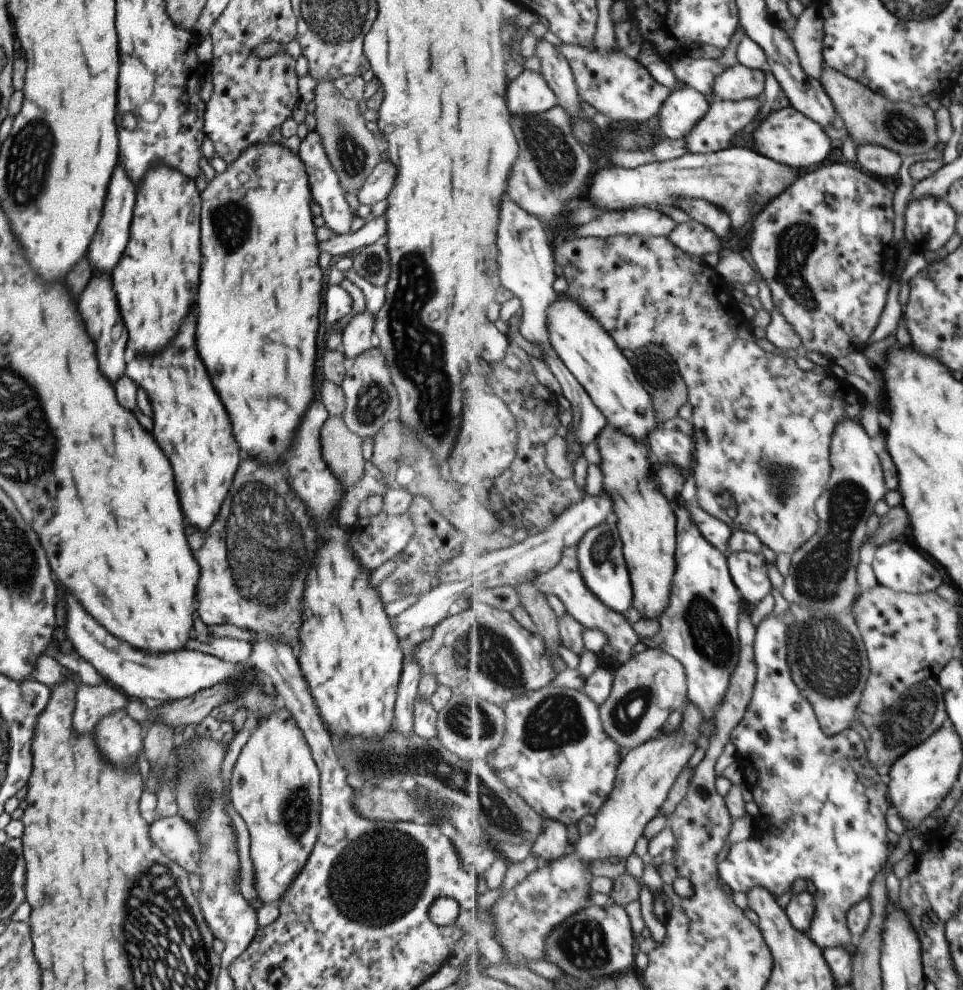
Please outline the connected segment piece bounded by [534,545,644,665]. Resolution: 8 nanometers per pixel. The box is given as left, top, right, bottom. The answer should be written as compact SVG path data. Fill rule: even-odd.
M578 545L566 548L563 551L561 562L553 570L540 575L534 580L534 583L545 593L553 594L565 606L575 619L580 620L587 629L599 629L608 637L609 642L603 648L602 652L609 656L612 661L617 661L619 665L626 663L632 656L633 646L637 642L644 641L637 631L633 628L627 618L620 612L609 608L586 583L582 570L580 569L580 558L578 556Z

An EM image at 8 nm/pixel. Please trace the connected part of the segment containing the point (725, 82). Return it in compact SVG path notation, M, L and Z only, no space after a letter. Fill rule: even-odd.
M738 62L716 78L713 90L718 100L724 101L737 102L761 97L765 90L765 71L747 68Z

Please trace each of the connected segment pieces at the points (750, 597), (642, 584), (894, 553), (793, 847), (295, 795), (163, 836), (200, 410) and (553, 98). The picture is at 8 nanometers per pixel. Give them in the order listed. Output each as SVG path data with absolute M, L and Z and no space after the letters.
M743 551L728 556L730 570L740 593L748 602L759 604L771 594L773 586L769 580L767 560L761 553Z
M607 426L600 432L596 444L601 456L602 490L612 495L614 519L632 573L634 608L642 613L643 619L659 619L669 606L676 576L678 518L674 504L663 496L660 484L653 478L653 452L647 439L640 441L619 427Z
M893 541L879 544L874 550L872 564L879 584L892 588L898 593L925 594L937 590L943 584L943 574L937 570L937 566L906 542Z
M788 609L779 617L768 614L766 618L761 620L756 636L758 679L756 689L754 690L754 697L752 698L751 704L748 706L748 712L745 713L744 720L740 722L740 725L737 726L732 734L732 743L736 748L736 762L740 764L740 767L745 773L745 785L751 790L753 798L759 806L759 814L770 822L771 828L769 828L767 832L756 831L749 840L731 844L727 858L719 864L720 878L731 888L732 892L744 892L747 894L756 886L764 886L776 897L789 891L791 884L793 884L797 878L811 880L816 888L816 915L814 916L811 928L808 930L808 934L823 950L835 947L849 949L851 947L851 952L853 953L856 948L857 940L855 940L854 934L848 925L848 914L858 903L868 898L869 892L871 892L869 888L873 886L875 876L877 876L877 874L883 870L883 866L887 864L887 850L889 850L887 834L889 834L890 830L886 819L887 813L890 811L889 802L887 802L888 782L885 782L872 765L868 757L868 748L865 746L865 742L863 742L863 738L861 738L861 734L859 734L856 728L851 726L839 735L826 735L823 727L820 725L812 702L809 702L809 699L801 694L799 687L795 684L792 670L789 670L791 666L788 659L788 634L794 619L795 617L793 618L793 615L790 614Z
M282 705L258 723L232 768L229 796L249 835L253 886L263 906L275 905L305 864L320 825L320 780L296 720Z
M181 815L160 817L148 826L148 835L170 861L176 862L187 873L198 872L202 846L198 844L198 834L194 826L191 826Z
M193 312L185 314L177 336L170 342L157 354L129 360L125 374L143 388L151 402L153 438L171 462L183 514L189 518L191 526L205 530L229 492L239 462L239 448L233 440L227 412L197 356Z
M524 69L509 84L509 110L513 114L539 114L560 104L560 98L539 71Z

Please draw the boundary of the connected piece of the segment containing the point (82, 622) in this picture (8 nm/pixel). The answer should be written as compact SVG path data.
M67 596L67 622L65 623L65 634L71 644L75 646L77 654L91 662L91 666L109 680L113 687L134 700L171 700L184 699L196 693L199 689L206 689L215 683L239 678L241 675L253 675L250 664L230 665L220 661L212 655L204 655L198 651L176 651L165 652L165 654L145 654L133 646L127 646L127 642L117 640L111 636L103 626L99 626L89 614L71 598Z

